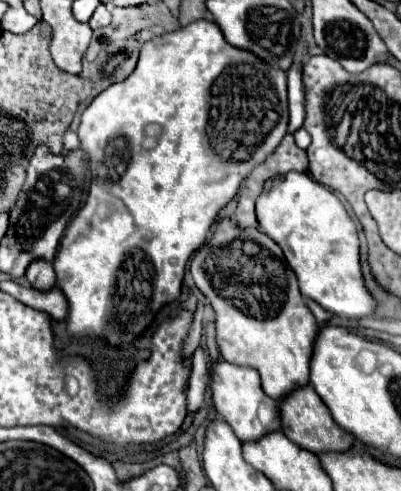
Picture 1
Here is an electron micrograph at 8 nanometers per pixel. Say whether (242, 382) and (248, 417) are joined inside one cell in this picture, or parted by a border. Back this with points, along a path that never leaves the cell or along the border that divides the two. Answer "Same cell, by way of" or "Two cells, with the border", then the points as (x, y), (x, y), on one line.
Same cell, by way of (250, 400)

